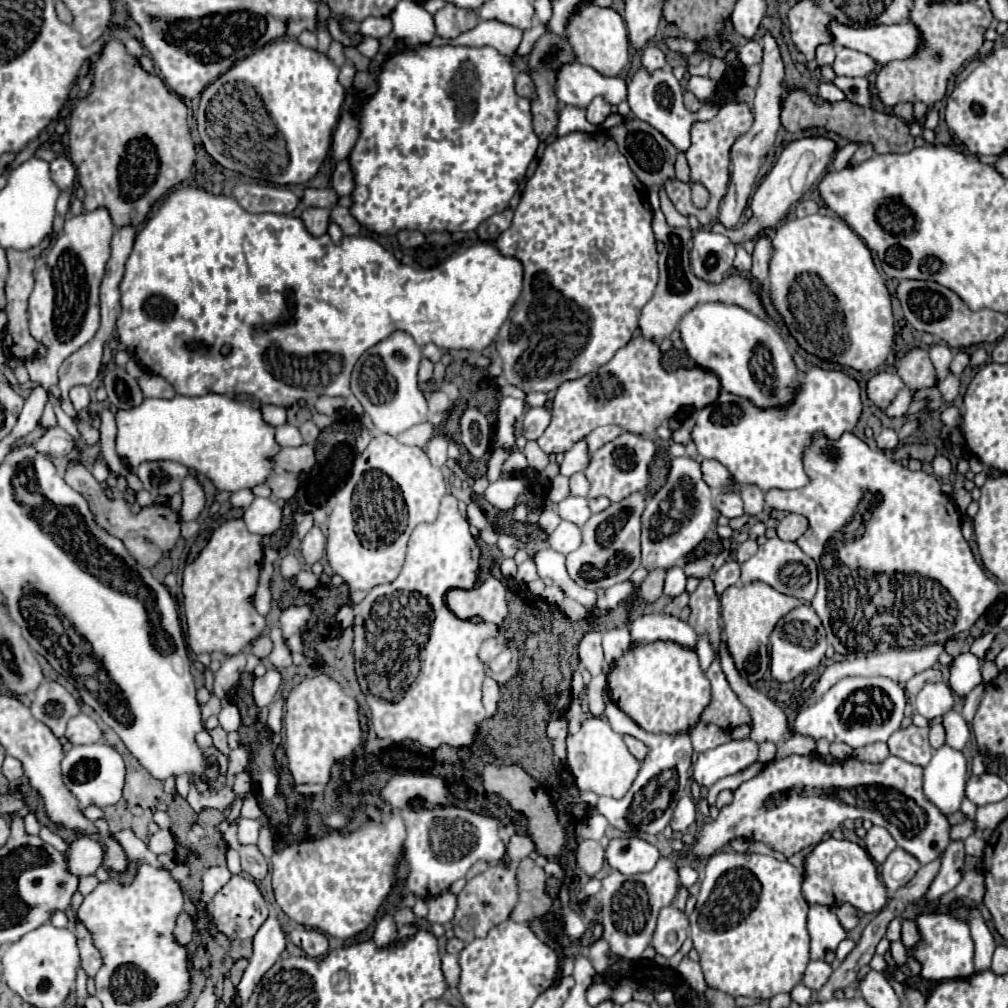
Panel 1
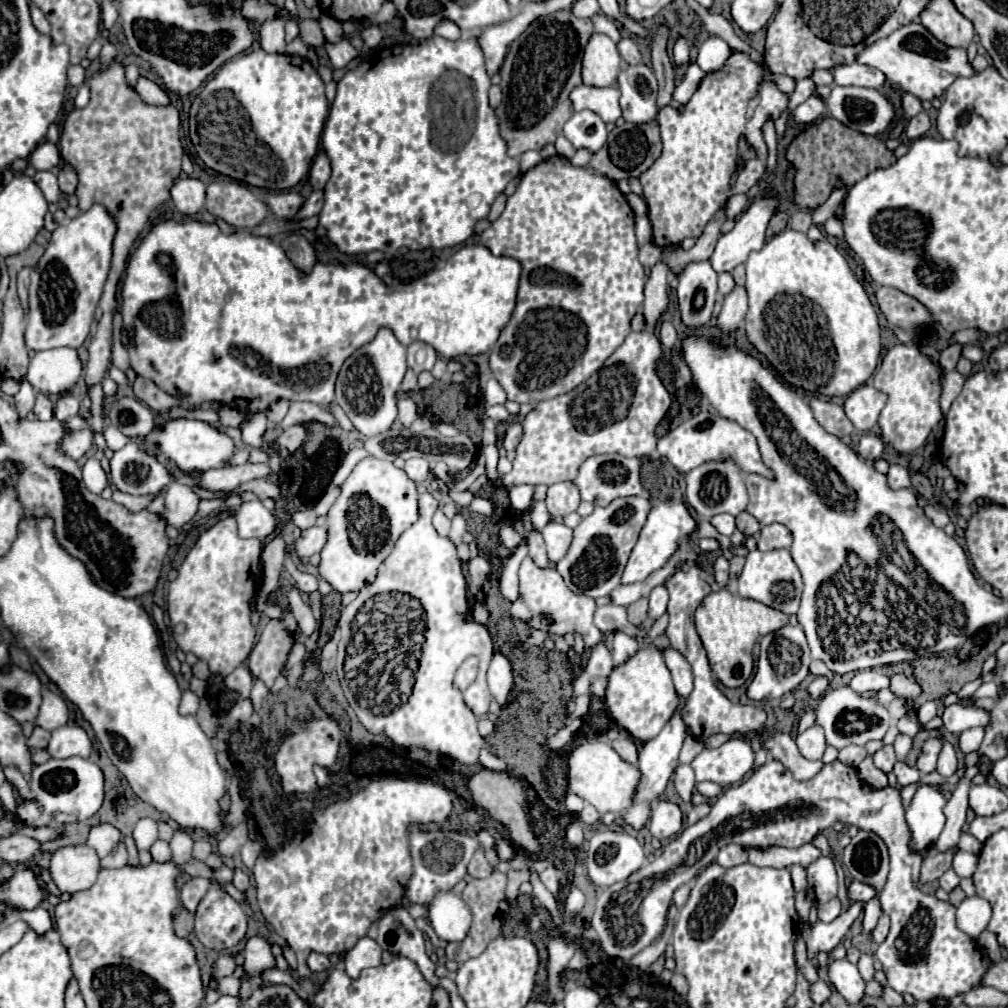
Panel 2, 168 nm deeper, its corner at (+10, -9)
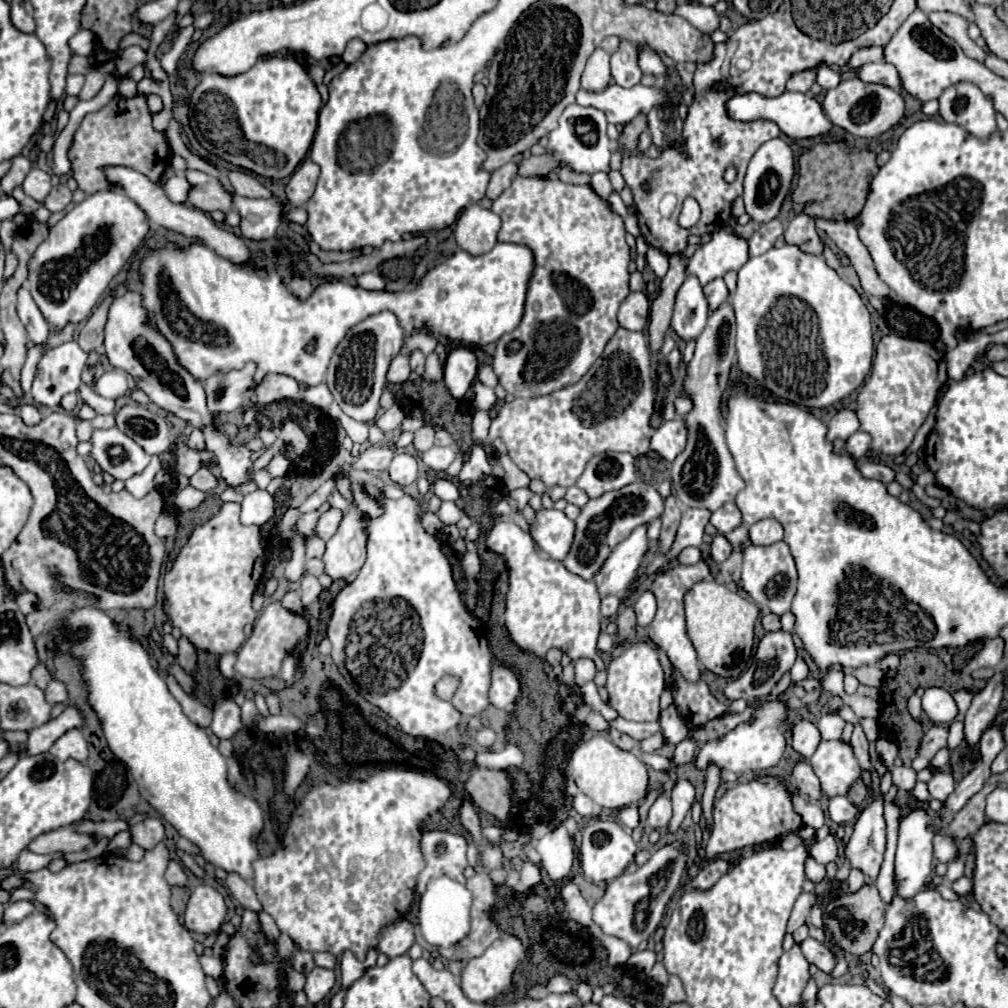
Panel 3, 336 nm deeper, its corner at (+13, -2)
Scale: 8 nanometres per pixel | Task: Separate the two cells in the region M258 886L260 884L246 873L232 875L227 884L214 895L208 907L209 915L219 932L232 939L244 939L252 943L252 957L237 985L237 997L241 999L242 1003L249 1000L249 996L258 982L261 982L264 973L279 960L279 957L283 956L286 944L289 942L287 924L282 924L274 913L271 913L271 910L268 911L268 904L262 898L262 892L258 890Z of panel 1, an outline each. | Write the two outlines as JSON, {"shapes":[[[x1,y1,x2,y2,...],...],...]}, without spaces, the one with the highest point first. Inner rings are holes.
{"shapes":[[[246,873,232,875,232,878,223,886,208,907,209,915,213,924,219,932,230,936,232,939,244,939,252,941,260,926,268,919,271,910,268,911,268,904,262,898,262,892,258,890,260,884,254,881]],[[270,913,268,919,260,926,251,943,253,947,252,957,249,959,248,967,237,985,237,997,242,1003,249,1000,249,996,261,982,262,976,267,972,274,962,283,956,286,944,289,942,287,924,282,924,274,913]]]}

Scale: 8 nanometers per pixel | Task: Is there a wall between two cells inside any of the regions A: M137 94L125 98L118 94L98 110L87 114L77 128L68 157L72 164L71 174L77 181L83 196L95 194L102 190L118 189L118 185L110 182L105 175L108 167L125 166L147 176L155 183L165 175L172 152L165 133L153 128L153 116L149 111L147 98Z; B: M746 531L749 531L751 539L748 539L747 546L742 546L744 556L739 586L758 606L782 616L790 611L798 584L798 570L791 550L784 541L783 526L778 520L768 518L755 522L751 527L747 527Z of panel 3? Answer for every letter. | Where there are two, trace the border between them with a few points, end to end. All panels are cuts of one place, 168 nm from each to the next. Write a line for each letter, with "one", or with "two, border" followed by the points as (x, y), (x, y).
A: one
B: two, border (783, 541), (780, 540), (766, 545), (749, 543)

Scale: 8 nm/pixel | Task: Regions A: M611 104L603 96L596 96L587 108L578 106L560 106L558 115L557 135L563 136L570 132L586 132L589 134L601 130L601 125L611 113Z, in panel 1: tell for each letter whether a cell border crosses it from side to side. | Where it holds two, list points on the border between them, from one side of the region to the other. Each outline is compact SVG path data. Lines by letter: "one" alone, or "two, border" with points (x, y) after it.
A: two, border (586, 108), (585, 117), (591, 123), (600, 126)

